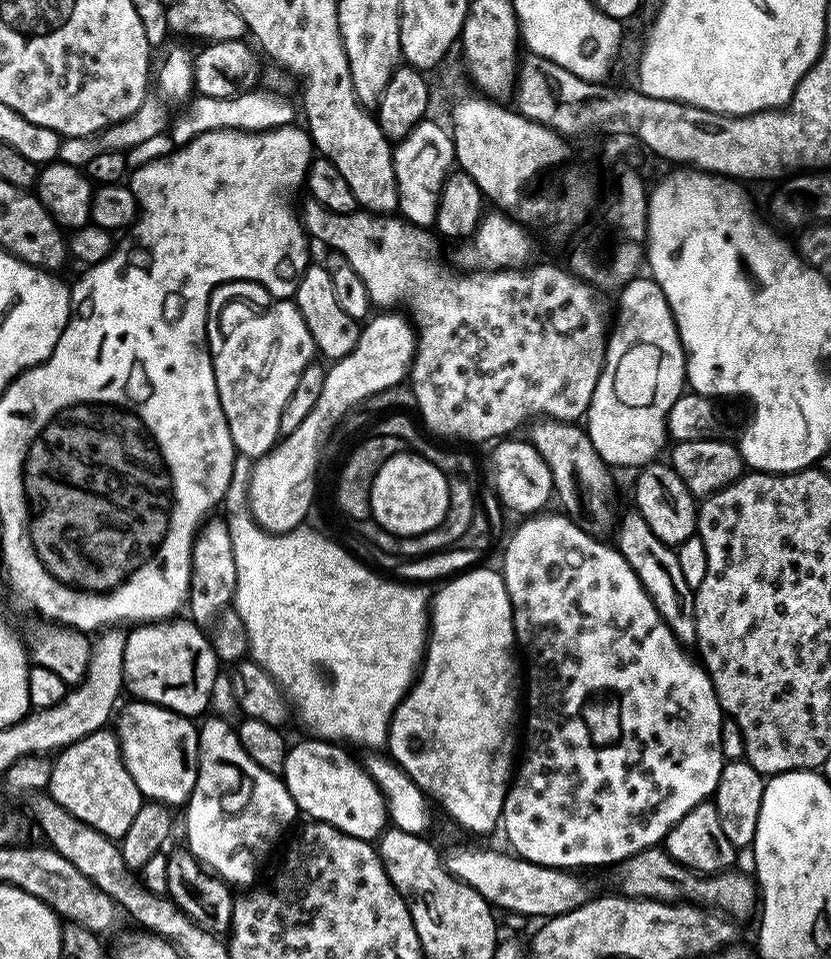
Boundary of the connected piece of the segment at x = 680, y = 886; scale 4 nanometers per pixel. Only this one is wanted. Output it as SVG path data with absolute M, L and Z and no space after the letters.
M663 847L647 848L623 860L615 869L619 895L634 896L641 900L666 900L687 902L709 910L719 910L737 921L743 922L758 908L758 888L751 875L743 876L737 870L704 875L683 868L668 857Z

